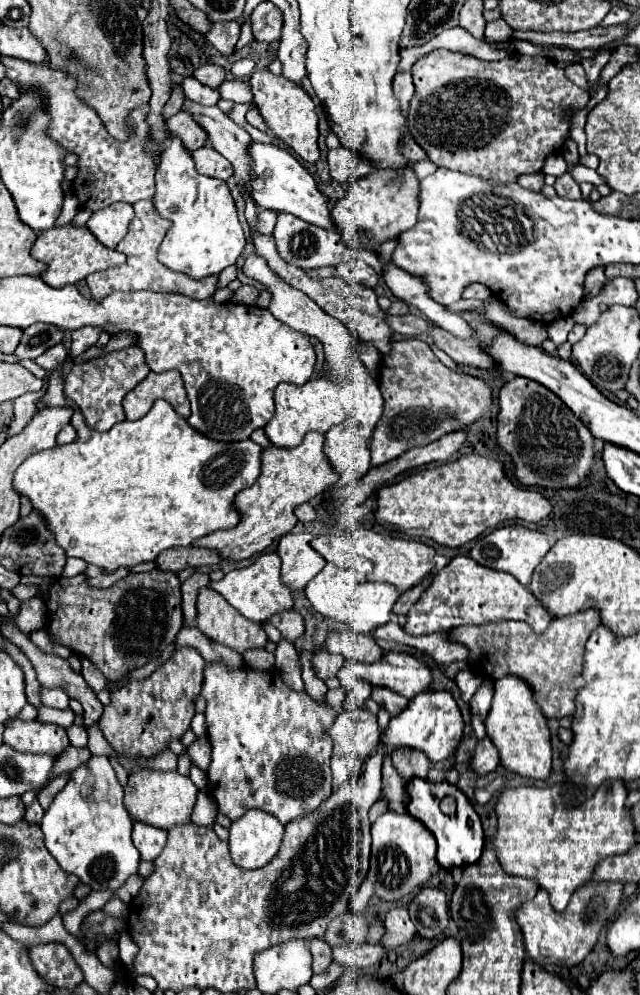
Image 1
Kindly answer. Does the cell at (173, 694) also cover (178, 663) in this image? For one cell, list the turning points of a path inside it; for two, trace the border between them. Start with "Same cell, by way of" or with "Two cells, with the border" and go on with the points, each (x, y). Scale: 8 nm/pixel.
Same cell, by way of (179, 678)

